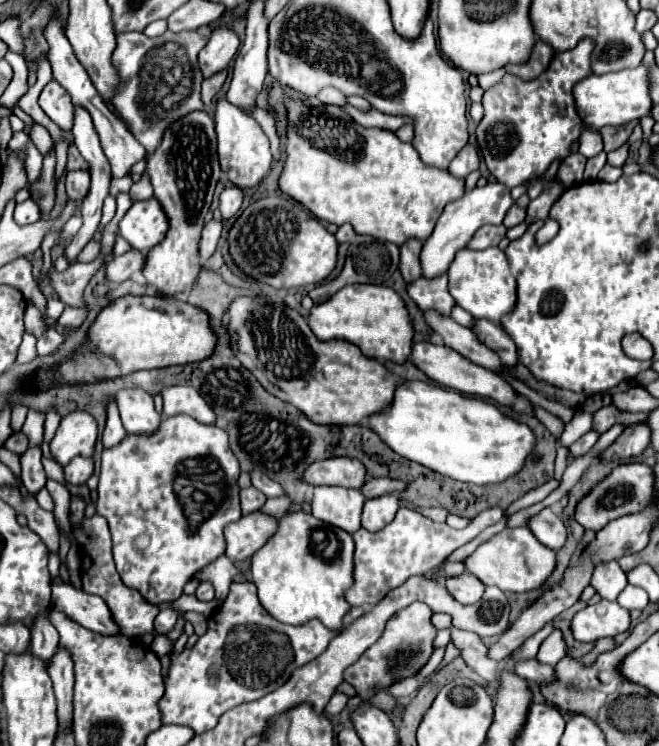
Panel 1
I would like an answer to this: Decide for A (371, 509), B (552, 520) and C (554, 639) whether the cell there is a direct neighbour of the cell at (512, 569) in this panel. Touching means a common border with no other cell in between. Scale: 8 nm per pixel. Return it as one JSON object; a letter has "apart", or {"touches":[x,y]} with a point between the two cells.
{"A":"apart","B":{"touches":[537,539]},"C":"apart"}

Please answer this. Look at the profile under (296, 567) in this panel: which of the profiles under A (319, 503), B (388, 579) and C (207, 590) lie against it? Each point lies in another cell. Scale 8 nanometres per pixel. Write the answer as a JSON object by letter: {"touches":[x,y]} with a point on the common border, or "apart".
{"A":{"touches":[329,524]},"B":{"touches":[353,573]},"C":"apart"}

